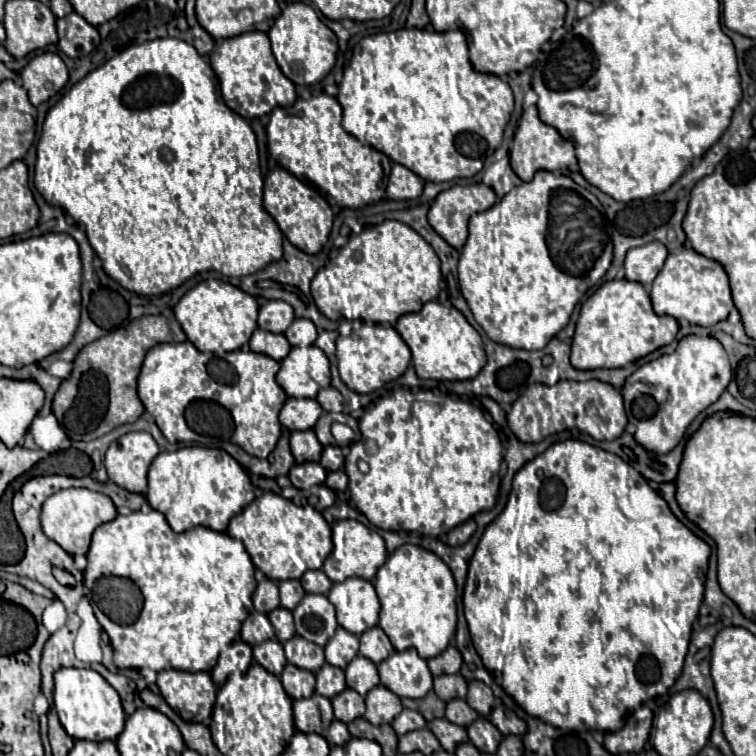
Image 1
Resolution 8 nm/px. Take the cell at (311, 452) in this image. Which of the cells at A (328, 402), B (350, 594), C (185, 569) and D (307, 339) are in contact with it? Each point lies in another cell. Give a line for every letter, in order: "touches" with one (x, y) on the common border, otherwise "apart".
A: apart
B: apart
C: apart
D: apart

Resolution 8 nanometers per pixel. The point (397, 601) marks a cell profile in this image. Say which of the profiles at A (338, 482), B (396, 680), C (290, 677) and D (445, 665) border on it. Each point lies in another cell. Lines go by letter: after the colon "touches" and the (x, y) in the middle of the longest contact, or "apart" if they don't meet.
A: apart
B: touches (413, 648)
C: apart
D: touches (441, 651)

